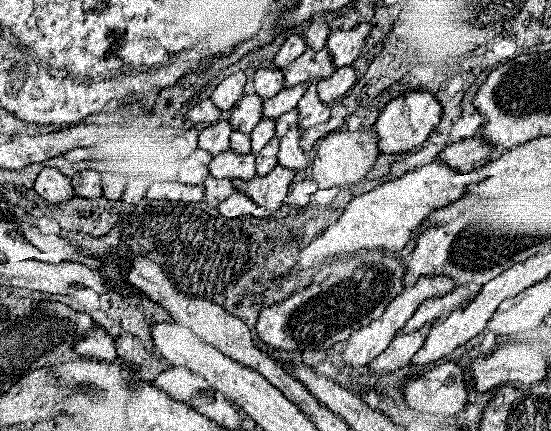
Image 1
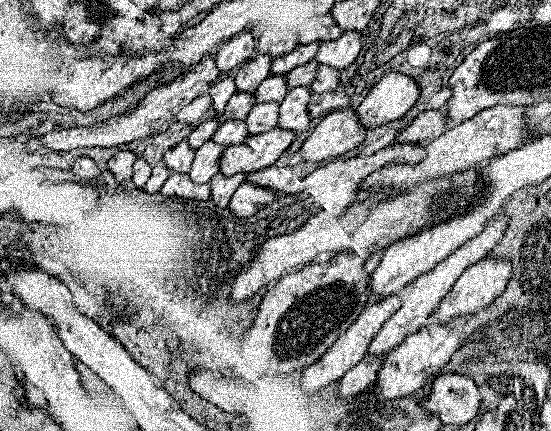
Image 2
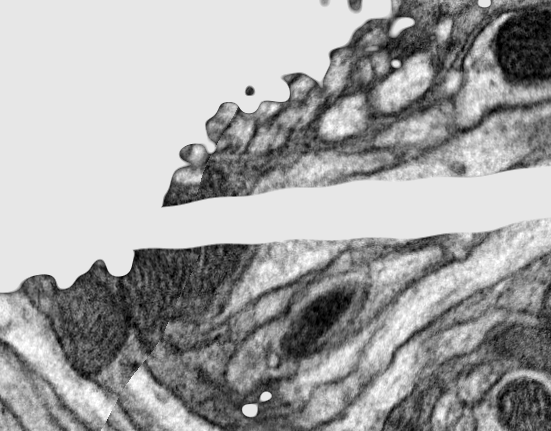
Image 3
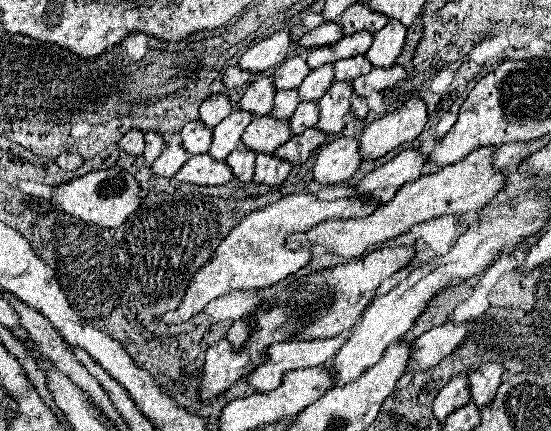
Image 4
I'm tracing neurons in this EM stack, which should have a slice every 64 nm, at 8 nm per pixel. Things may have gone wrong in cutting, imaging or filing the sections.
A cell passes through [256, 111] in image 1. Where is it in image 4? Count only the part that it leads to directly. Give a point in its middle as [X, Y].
[291, 75]

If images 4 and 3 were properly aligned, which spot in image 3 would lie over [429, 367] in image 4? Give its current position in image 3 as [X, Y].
[432, 371]

